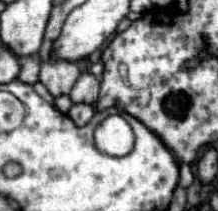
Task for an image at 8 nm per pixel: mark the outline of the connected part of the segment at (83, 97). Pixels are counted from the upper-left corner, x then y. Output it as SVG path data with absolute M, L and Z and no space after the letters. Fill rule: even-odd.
M82 73L70 91L70 99L72 103L94 103L98 99L98 91L100 91L100 81L94 75Z

